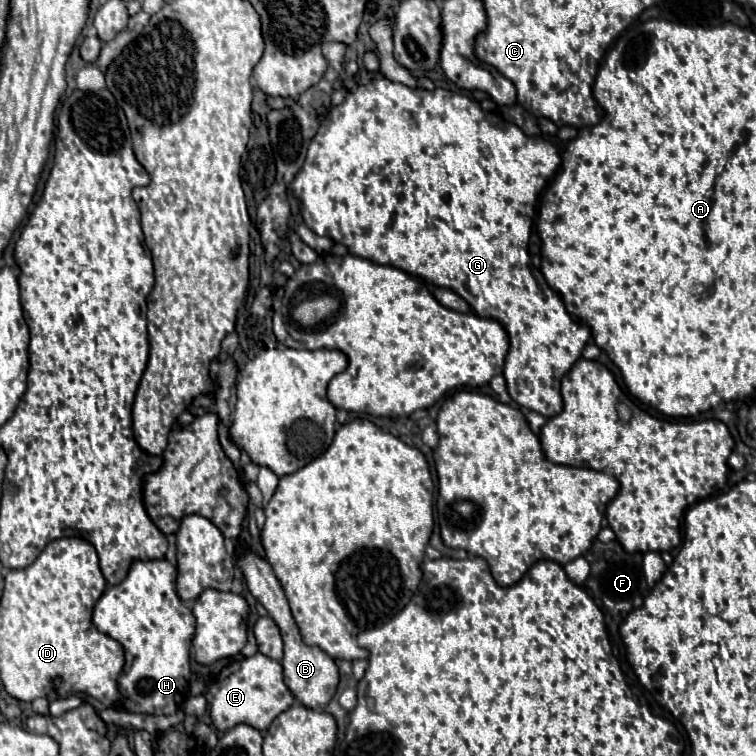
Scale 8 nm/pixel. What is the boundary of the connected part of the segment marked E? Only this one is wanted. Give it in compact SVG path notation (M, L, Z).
M257 652L251 658L243 658L239 662L231 662L229 666L225 666L219 672L219 676L211 682L205 698L209 704L213 724L221 732L235 728L237 724L249 724L265 732L271 720L275 720L279 712L285 712L295 700L291 690L283 682L283 666L277 660L263 656L261 652Z

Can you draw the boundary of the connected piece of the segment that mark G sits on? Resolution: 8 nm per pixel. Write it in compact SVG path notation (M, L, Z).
M381 78L381 80L371 80L367 86L359 86L355 92L351 92L345 98L343 104L335 106L329 112L327 120L319 126L319 130L309 146L307 160L305 160L301 172L291 182L291 190L301 200L303 220L315 234L331 236L335 242L345 244L349 248L349 252L355 256L375 260L377 264L391 264L395 268L401 268L407 274L423 278L425 282L449 288L449 290L457 292L467 304L471 304L471 308L477 312L477 316L493 318L493 320L501 322L509 334L509 344L511 344L509 354L505 358L505 370L503 370L509 396L523 408L539 412L545 418L551 418L551 416L557 416L559 412L563 412L563 400L559 396L559 380L571 370L571 364L575 364L575 360L581 358L583 348L585 348L587 340L591 338L591 330L587 326L581 326L567 314L559 294L555 294L551 288L547 288L547 290L541 288L531 272L531 256L529 256L527 244L529 244L529 236L531 236L531 228L533 228L533 220L535 220L535 212L537 212L535 206L537 206L537 200L539 200L543 188L547 186L551 174L555 176L559 164L561 164L561 156L547 138L527 136L521 128L503 120L495 112L485 112L477 100L471 100L467 96L461 96L457 92L443 90L443 88L437 88L431 92L421 90L421 88L411 90L405 84L395 84L395 82L389 82L387 78Z

